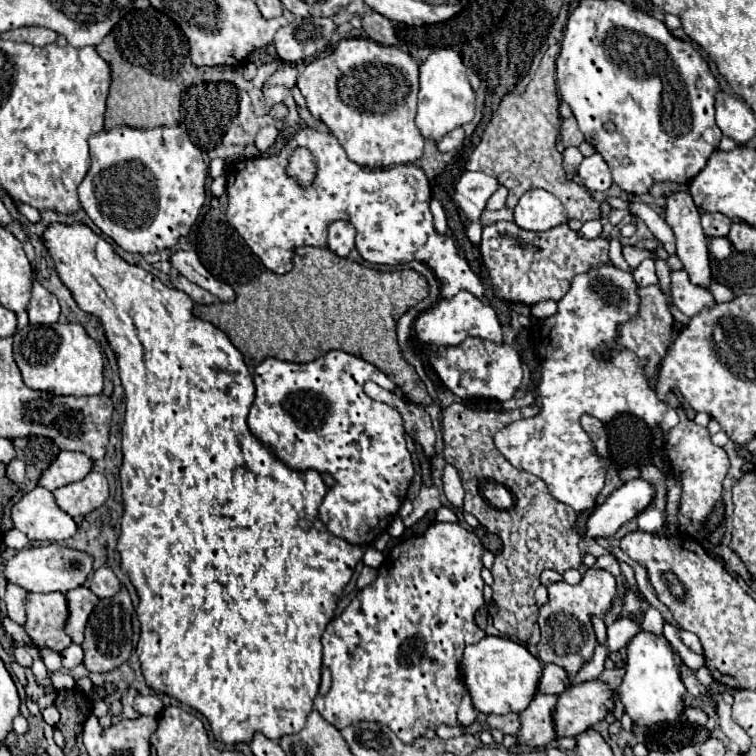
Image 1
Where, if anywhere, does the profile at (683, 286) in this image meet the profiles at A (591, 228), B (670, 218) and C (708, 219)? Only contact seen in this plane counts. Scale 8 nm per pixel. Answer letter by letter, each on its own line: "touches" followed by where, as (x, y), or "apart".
A: apart
B: touches (692, 281)
C: apart

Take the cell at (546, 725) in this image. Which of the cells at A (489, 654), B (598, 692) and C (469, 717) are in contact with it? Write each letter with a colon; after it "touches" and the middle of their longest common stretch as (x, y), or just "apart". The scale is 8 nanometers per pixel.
A: touches (528, 704)
B: touches (552, 718)
C: apart

